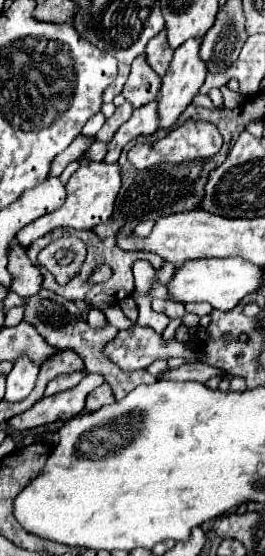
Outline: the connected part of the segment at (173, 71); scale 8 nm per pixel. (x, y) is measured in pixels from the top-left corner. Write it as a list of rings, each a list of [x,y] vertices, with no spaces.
[[[196,37],[196,39],[188,39],[186,43],[182,43],[174,51],[174,59],[170,63],[168,73],[162,77],[162,89],[160,89],[160,95],[158,95],[160,127],[172,127],[176,123],[178,115],[190,105],[192,97],[198,93],[198,89],[202,87],[202,83],[208,75],[208,67],[200,59],[200,45],[202,45],[202,37]]]

